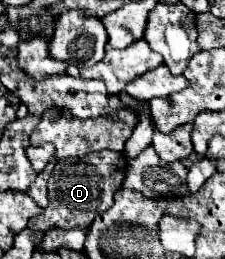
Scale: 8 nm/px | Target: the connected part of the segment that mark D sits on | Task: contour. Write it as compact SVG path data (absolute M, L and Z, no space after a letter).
M100 150L86 154L84 158L64 158L56 162L48 180L48 206L32 222L30 230L46 232L50 228L88 228L92 218L112 206L114 192L122 186L126 170L126 156L114 150Z

